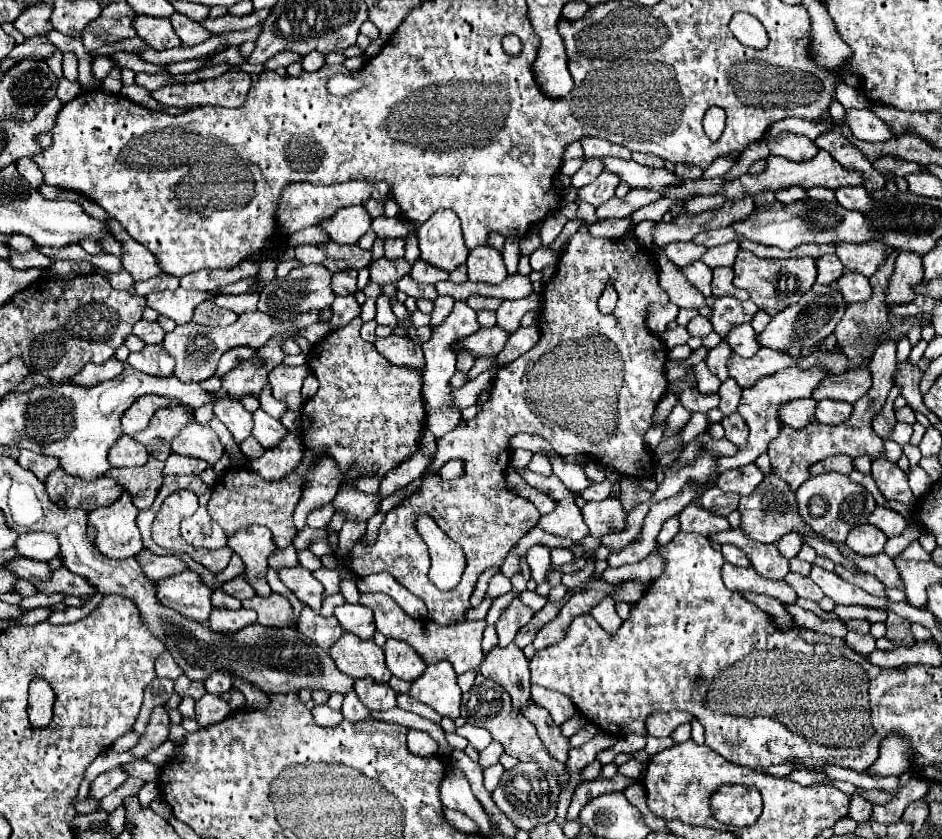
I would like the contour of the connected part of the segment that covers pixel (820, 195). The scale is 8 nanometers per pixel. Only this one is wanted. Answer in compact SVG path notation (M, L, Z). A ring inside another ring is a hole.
M811 187L811 189L807 189L807 195L813 199L819 199L819 201L835 201L833 191L827 187Z

